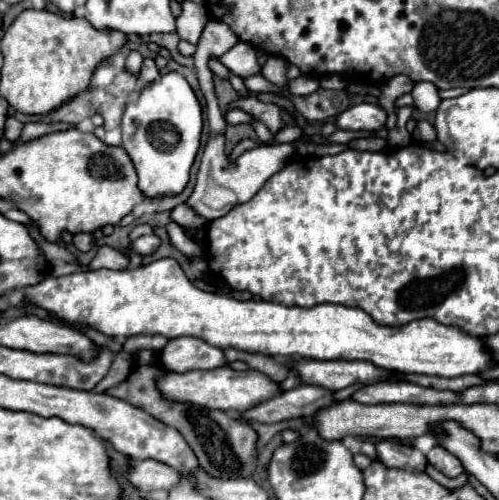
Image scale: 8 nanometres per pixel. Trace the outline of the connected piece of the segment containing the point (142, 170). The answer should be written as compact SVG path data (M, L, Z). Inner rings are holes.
M171 71L139 91L137 103L127 103L123 121L123 149L129 153L137 175L139 189L145 197L175 195L189 181L189 169L201 145L203 115L201 105L183 75Z

